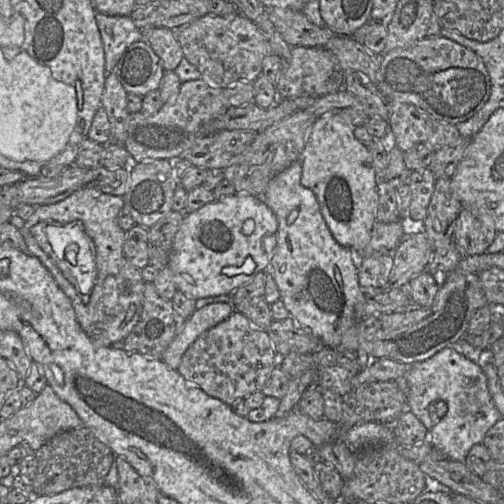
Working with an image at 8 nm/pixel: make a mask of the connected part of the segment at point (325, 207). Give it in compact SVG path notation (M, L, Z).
M326 112L316 118L300 155L301 184L314 192L335 240L347 248L363 251L376 221L377 177L371 154L354 136L354 127L334 112Z

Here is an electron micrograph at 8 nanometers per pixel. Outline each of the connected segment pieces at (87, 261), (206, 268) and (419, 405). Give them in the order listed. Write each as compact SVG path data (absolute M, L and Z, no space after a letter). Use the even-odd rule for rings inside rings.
M42 221L31 228L31 234L39 247L53 260L66 277L77 283L79 292L90 294L96 281L96 263L93 242L88 238L79 222L60 224Z
M235 193L207 203L192 213L183 214L168 266L177 289L188 298L197 300L233 295L236 289L251 282L259 272L269 267L273 254L263 249L262 240L277 232L278 221L262 197Z
M452 346L443 348L424 361L409 365L403 378L407 384L407 409L429 431L426 442L429 441L437 453L449 460L465 462L470 449L483 443L488 430L502 417L494 405L482 368ZM436 400L445 401L448 410L433 427L429 405Z

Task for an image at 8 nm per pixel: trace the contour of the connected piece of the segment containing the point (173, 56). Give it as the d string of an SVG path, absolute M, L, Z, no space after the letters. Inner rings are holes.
M154 27L145 32L145 40L159 57L165 71L174 71L183 59L183 51L172 29Z

